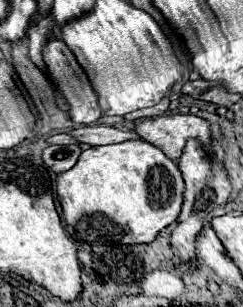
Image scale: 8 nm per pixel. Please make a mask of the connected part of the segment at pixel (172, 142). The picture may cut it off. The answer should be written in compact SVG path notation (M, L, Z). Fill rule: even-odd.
M163 114L155 118L145 118L135 124L133 132L141 140L163 150L171 150L177 146L177 154L167 154L171 160L177 160L181 156L189 138L201 140L205 146L211 144L209 122L193 114Z

